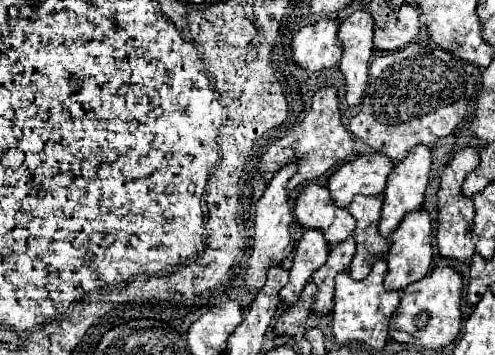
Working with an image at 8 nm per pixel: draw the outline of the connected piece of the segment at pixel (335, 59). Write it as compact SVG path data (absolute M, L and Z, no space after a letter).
M321 19L299 29L291 41L291 59L305 71L321 71L335 67L341 59L337 47L337 21Z

